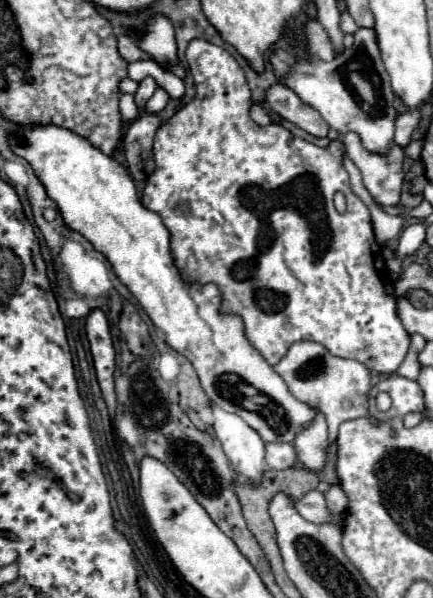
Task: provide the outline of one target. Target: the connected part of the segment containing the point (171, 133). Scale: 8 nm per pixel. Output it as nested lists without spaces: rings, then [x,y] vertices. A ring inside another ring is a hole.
[[[193,39],[187,47],[187,63],[191,69],[191,75],[195,79],[195,89],[197,95],[191,103],[187,103],[185,107],[181,107],[165,125],[161,125],[157,129],[155,135],[155,171],[153,175],[147,179],[145,191],[143,191],[143,205],[151,211],[155,211],[165,227],[171,233],[171,249],[173,249],[173,259],[175,265],[179,267],[181,275],[185,281],[199,281],[199,283],[215,283],[221,289],[223,295],[223,309],[237,313],[243,317],[245,323],[245,335],[251,341],[251,345],[267,359],[269,365],[275,365],[281,361],[281,357],[285,355],[285,351],[289,351],[289,347],[297,341],[315,341],[325,345],[333,355],[337,357],[349,357],[349,359],[357,359],[361,363],[365,363],[367,367],[371,367],[373,375],[391,375],[399,369],[399,365],[403,363],[407,351],[409,351],[409,341],[411,335],[405,331],[399,315],[397,315],[397,297],[395,297],[395,289],[385,265],[385,259],[381,255],[381,247],[375,241],[373,235],[373,227],[371,227],[371,215],[367,205],[351,191],[349,185],[349,175],[341,163],[343,157],[343,145],[339,141],[333,141],[327,149],[321,149],[317,145],[311,145],[299,137],[295,137],[293,133],[289,133],[285,127],[281,125],[267,125],[267,127],[259,127],[251,117],[249,117],[249,109],[253,105],[251,99],[251,91],[245,79],[245,73],[241,69],[241,65],[235,61],[235,57],[225,51],[223,47],[217,47],[205,39]],[[341,191],[347,197],[347,211],[345,213],[337,213],[335,205],[333,205],[333,195]]]

